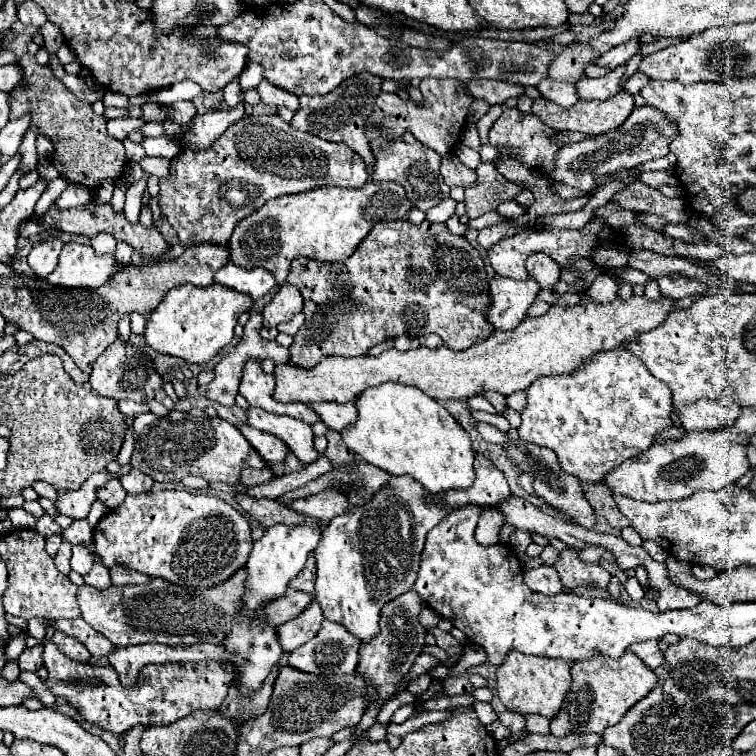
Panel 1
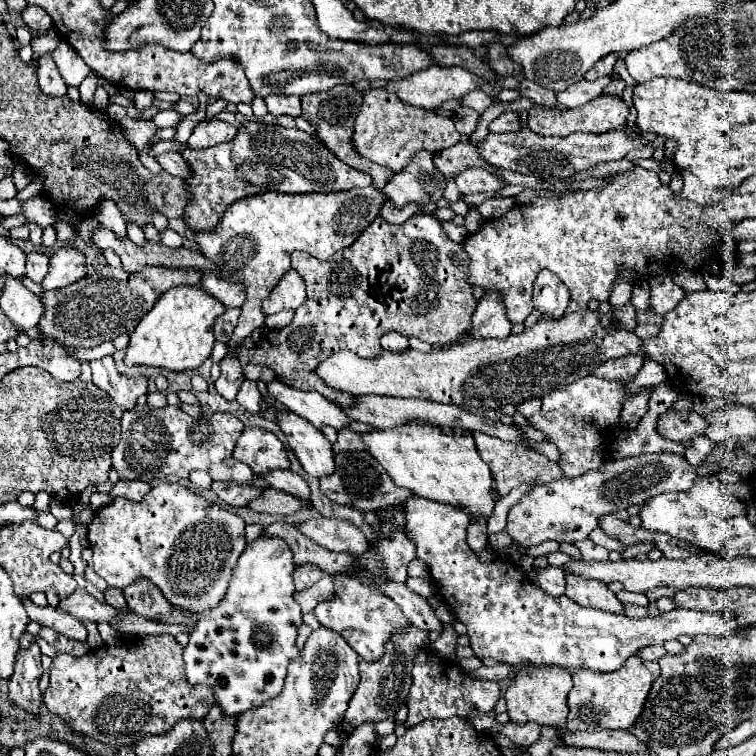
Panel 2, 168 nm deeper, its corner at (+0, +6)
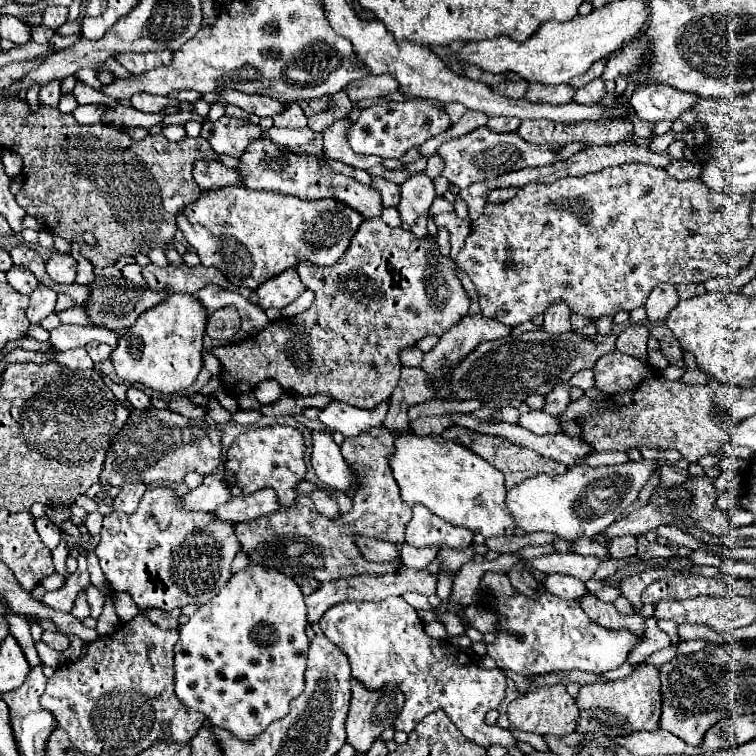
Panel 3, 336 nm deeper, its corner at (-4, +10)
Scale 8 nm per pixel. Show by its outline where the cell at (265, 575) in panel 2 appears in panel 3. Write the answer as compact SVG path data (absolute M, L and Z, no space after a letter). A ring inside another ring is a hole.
M258 565L234 573L224 589L180 627L180 639L174 647L174 677L176 697L192 709L198 709L206 719L230 729L240 739L260 735L272 721L288 713L288 705L304 691L304 669L308 657L306 637L306 605L304 595L292 577L274 573Z

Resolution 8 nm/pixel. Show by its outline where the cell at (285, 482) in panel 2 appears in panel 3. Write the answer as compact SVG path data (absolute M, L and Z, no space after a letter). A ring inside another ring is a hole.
M318 489L312 491L312 493L310 493L310 499L312 499L314 507L318 509L318 513L322 513L322 515L326 515L326 517L330 517L330 519L340 517L338 505L336 505L324 491L318 491Z

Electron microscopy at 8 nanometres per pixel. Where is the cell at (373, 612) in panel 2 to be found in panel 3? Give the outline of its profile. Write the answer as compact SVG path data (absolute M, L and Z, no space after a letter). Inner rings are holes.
M404 599L352 605L340 603L322 615L318 625L332 643L344 649L352 665L352 675L368 689L380 689L394 681L400 685L410 711L402 711L396 717L396 731L410 733L424 719L424 715L442 709L466 739L482 747L490 747L494 743L504 747L516 745L516 739L508 731L484 723L484 715L490 709L498 709L504 699L506 677L472 677L478 665L448 641L428 637L416 609Z

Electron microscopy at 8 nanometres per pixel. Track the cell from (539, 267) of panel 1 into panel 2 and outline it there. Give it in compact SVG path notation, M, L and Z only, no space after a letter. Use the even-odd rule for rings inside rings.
M540 271L534 283L534 307L550 319L560 319L570 303L568 289L554 273Z

